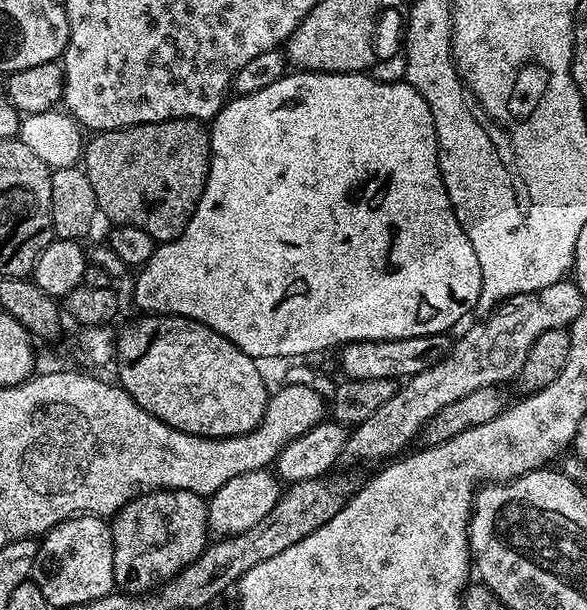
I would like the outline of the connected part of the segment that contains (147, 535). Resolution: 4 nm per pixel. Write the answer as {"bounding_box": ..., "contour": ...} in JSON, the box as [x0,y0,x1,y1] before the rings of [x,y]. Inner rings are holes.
{"bounding_box":[111,488,208,594],"contour":[[[161,488],[158,492],[146,492],[129,500],[111,521],[112,541],[114,542],[114,578],[116,588],[129,594],[139,594],[155,589],[176,576],[182,569],[194,562],[198,554],[208,547],[208,506],[205,497],[190,490]]]}

